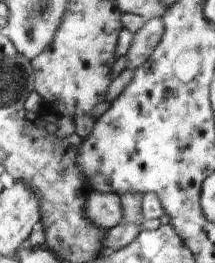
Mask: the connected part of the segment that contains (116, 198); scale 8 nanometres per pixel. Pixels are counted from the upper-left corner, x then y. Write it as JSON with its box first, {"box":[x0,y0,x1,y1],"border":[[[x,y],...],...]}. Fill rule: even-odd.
{"box":[85,192,123,231],"border":[[[90,192],[85,202],[85,213],[95,227],[105,231],[114,228],[120,224],[123,215],[120,195]]]}

